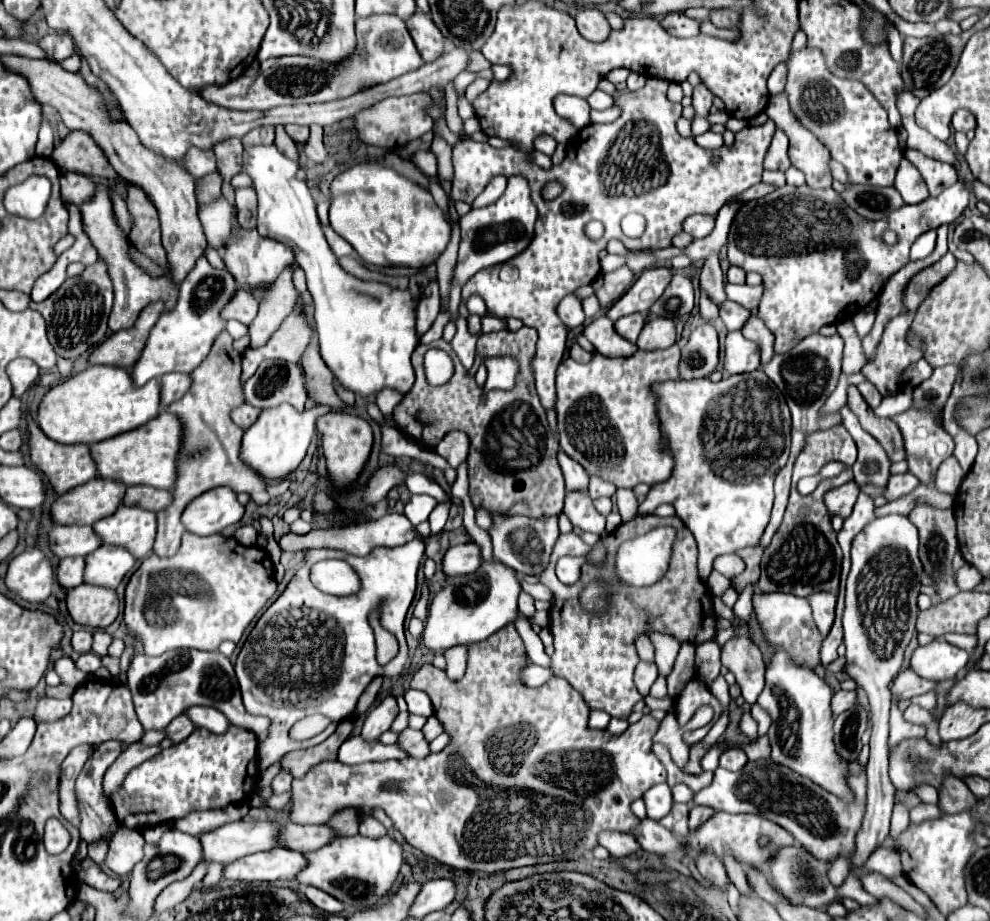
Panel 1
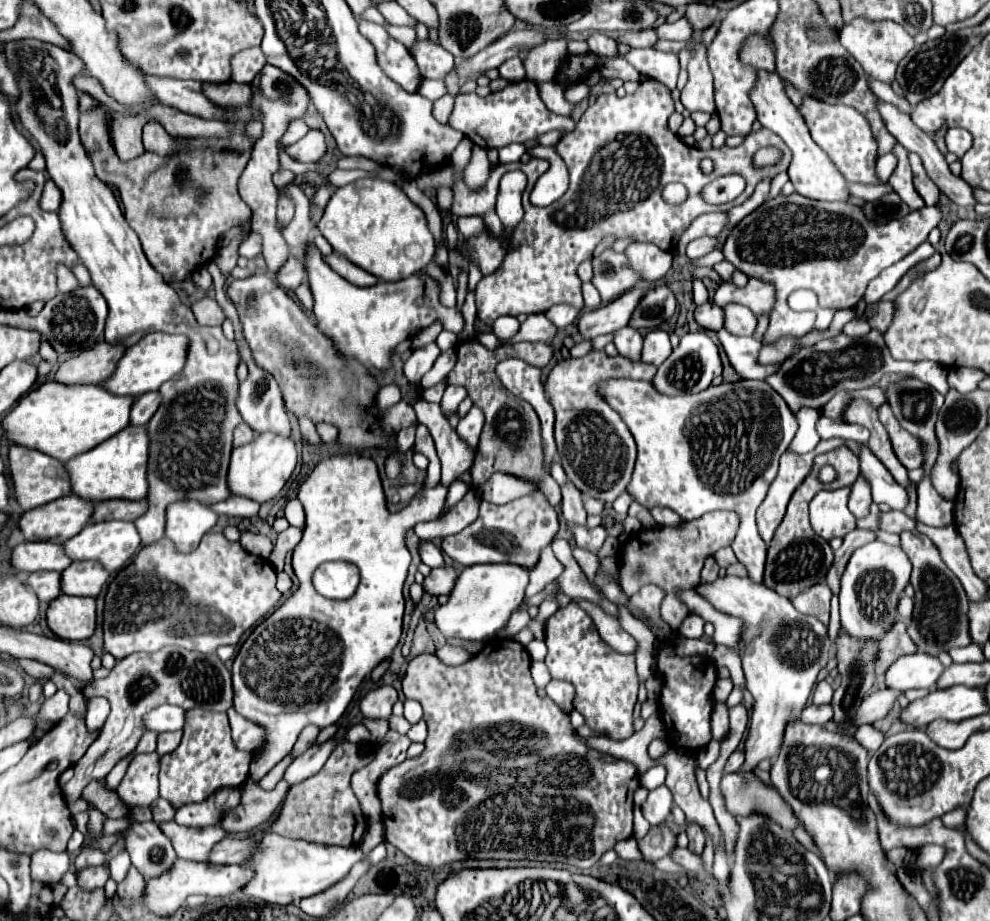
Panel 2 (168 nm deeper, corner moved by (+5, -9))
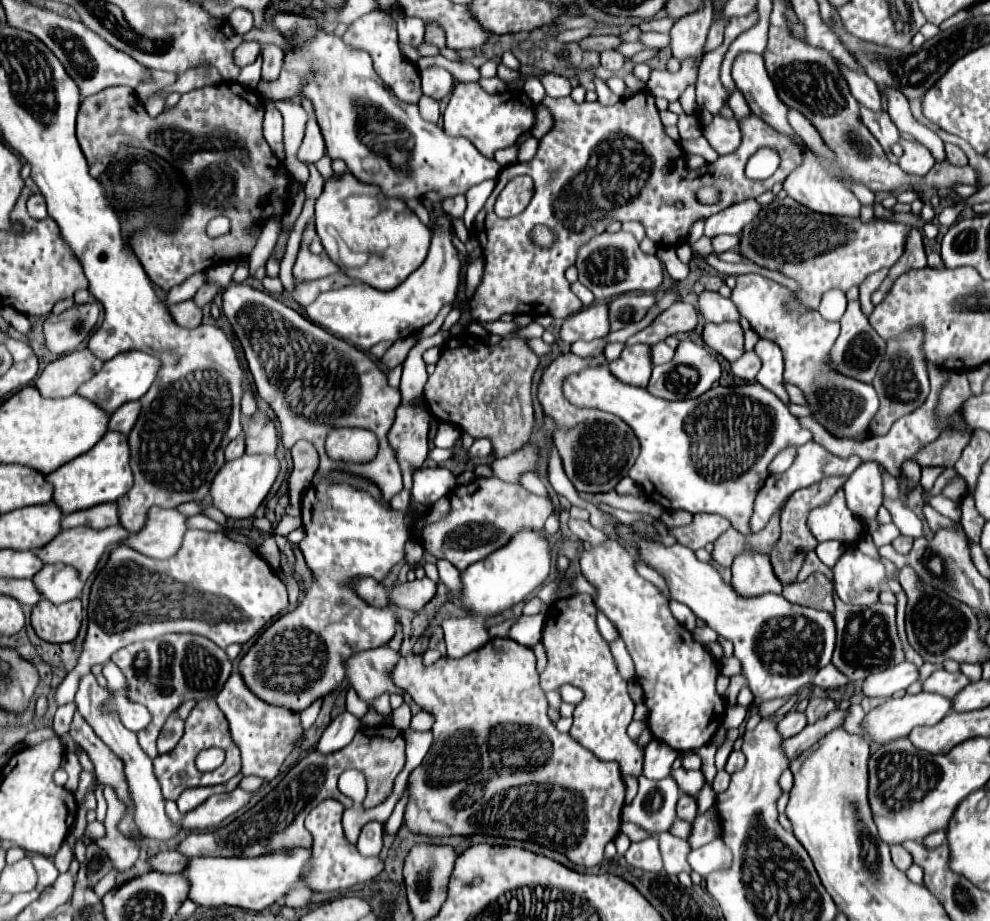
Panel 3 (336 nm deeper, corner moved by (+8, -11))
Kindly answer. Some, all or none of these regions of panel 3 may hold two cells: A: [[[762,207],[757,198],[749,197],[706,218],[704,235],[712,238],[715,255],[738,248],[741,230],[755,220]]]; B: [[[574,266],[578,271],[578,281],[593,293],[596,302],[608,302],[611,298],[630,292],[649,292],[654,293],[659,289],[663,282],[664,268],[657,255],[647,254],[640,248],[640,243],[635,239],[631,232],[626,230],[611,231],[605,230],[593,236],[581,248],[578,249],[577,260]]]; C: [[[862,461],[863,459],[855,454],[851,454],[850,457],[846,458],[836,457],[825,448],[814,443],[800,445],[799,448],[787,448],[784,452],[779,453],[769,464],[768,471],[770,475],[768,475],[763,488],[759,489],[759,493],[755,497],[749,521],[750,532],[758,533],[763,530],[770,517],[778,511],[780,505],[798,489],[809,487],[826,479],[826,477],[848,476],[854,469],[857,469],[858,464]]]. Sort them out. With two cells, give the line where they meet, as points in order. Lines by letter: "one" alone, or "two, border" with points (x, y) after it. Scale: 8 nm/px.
A: two, border (739, 234), (724, 233), (712, 238)
B: one
C: two, border (798, 448), (792, 463), (784, 471), (770, 474)

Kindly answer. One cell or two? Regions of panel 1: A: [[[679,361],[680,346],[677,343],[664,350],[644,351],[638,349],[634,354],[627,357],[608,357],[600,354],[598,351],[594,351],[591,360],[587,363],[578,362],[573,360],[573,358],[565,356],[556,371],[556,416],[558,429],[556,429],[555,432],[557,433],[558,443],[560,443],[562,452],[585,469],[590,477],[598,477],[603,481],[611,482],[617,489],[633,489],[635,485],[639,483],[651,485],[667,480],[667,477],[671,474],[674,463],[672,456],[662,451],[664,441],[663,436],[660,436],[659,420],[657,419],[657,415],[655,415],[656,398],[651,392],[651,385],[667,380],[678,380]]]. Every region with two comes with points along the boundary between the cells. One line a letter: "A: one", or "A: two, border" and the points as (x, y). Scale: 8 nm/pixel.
A: one

